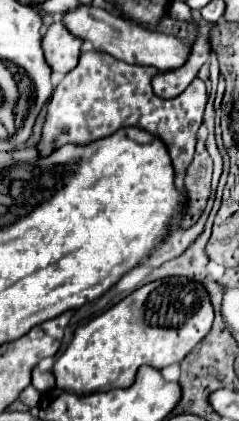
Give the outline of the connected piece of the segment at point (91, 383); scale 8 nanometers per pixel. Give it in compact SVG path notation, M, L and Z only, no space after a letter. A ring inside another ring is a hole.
M170 277L142 285L106 313L74 331L72 343L58 355L52 369L56 387L74 395L126 389L134 383L136 371L142 365L162 369L180 363L208 335L212 321L214 307L202 283L188 277Z

